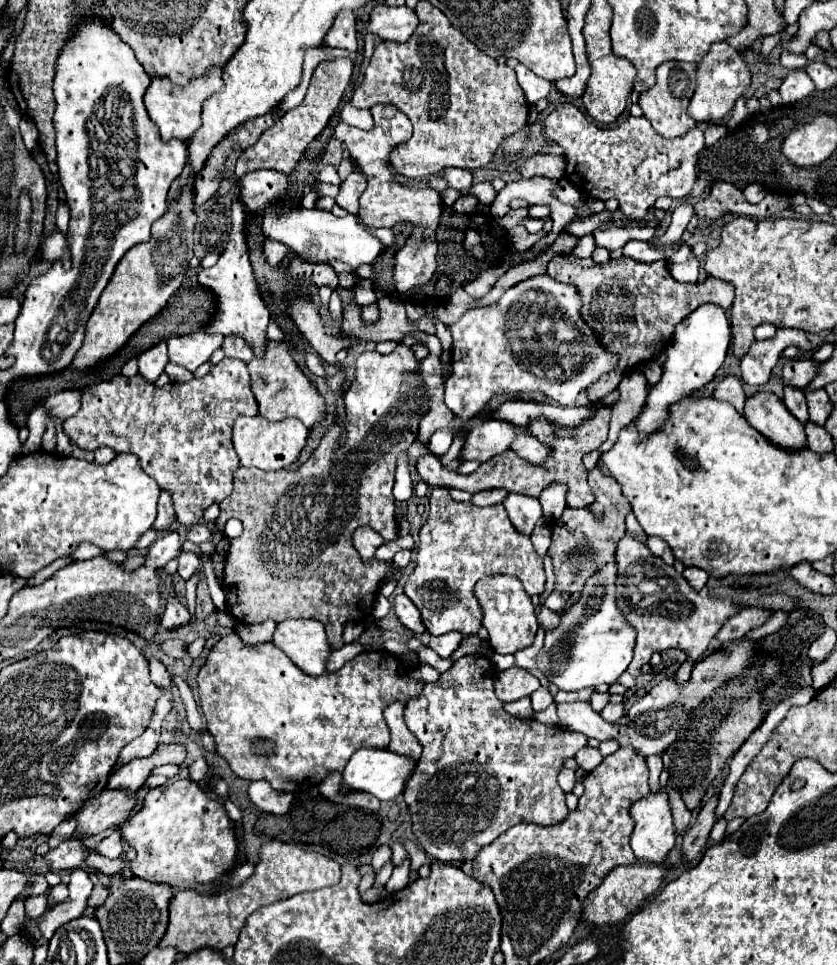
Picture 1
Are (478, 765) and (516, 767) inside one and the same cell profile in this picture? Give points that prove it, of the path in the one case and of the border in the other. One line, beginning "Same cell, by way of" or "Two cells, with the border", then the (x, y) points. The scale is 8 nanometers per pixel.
Same cell, by way of (498, 767)

